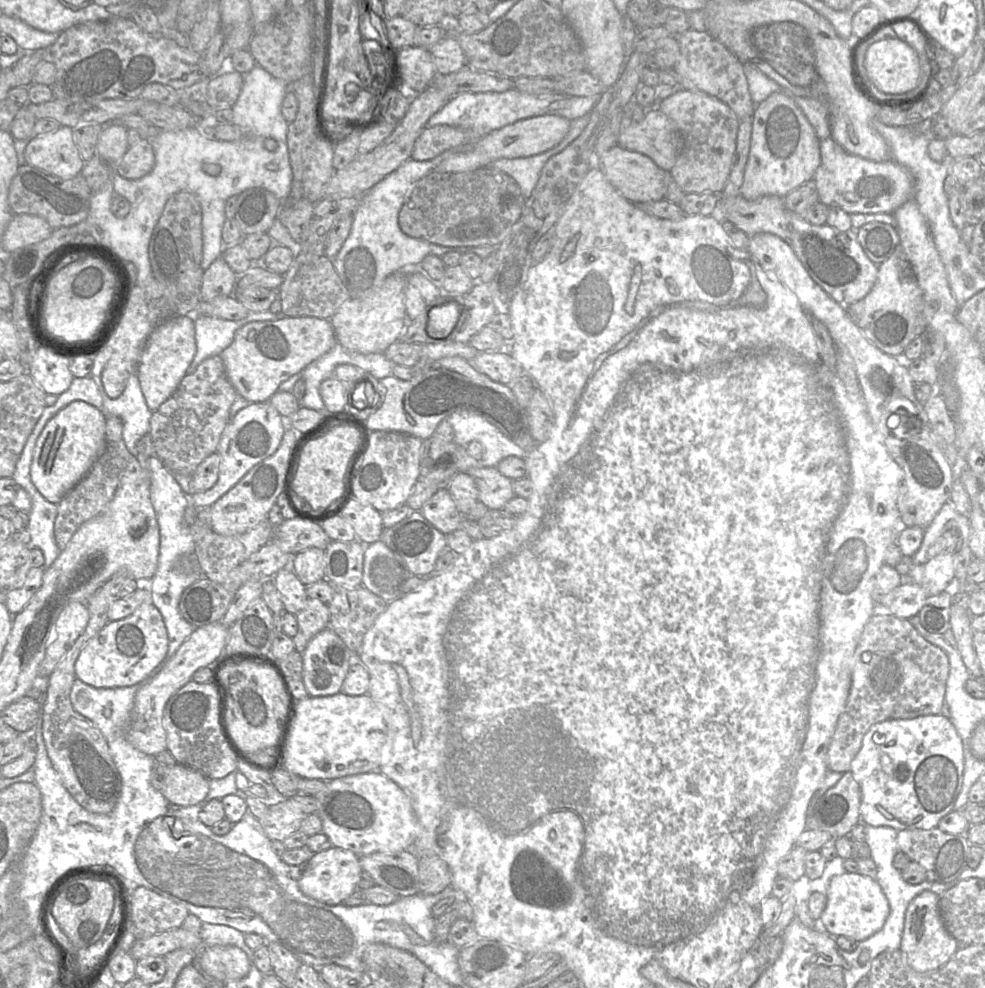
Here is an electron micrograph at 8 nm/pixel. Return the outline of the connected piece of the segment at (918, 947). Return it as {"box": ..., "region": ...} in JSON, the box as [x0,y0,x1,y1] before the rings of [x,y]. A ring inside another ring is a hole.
{"box":[900,890,958,972],"region":[[[930,890],[917,895],[909,904],[900,949],[908,964],[918,972],[935,970],[958,950],[958,941],[947,930],[939,910],[940,897]]]}

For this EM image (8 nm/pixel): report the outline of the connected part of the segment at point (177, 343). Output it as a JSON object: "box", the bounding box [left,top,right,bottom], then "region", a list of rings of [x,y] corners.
{"box":[136,315,196,412],"region":[[[175,315],[159,324],[142,350],[136,375],[148,408],[154,412],[177,389],[196,353],[193,315]]]}

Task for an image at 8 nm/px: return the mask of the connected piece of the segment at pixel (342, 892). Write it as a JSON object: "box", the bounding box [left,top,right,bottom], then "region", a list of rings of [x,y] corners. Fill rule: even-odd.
{"box":[298,846,362,905],"region":[[[332,846],[315,853],[302,866],[298,886],[303,894],[315,900],[329,905],[340,904],[357,890],[362,870],[360,856],[350,850]]]}

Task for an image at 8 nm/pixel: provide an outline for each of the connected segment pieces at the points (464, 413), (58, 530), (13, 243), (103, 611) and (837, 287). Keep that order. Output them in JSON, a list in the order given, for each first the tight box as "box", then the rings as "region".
[{"box":[446,410,527,467],"region":[[[467,410],[456,411],[446,420],[454,430],[454,442],[458,446],[466,446],[471,441],[481,442],[484,446],[482,466],[496,467],[509,456],[526,458],[527,453],[521,447],[479,414]]]},{"box":[54,413,142,551],"region":[[[104,413],[106,421],[105,448],[85,477],[79,481],[57,504],[54,537],[60,551],[86,521],[98,515],[112,499],[122,477],[142,469],[141,463],[126,448],[123,441],[123,422],[114,415]]]},{"box":[2,214,53,253],"region":[[[14,214],[3,233],[2,247],[11,253],[48,238],[52,231],[53,228],[40,216]]]},{"box":[41,588,121,814],"region":[[[100,588],[86,600],[88,623],[48,677],[41,700],[41,729],[52,766],[71,796],[96,814],[108,814],[115,808],[121,795],[121,778],[104,735],[91,720],[73,709],[70,691],[76,678],[74,665],[79,653],[108,623],[109,605]]]},{"box":[723,195,878,306],"region":[[[742,195],[723,201],[725,220],[749,237],[760,233],[773,234],[785,241],[795,252],[811,278],[838,304],[848,306],[863,299],[873,288],[878,266],[864,253],[857,239],[857,230],[846,232],[825,224],[813,225],[786,208],[784,198],[763,196],[749,201]]]}]

